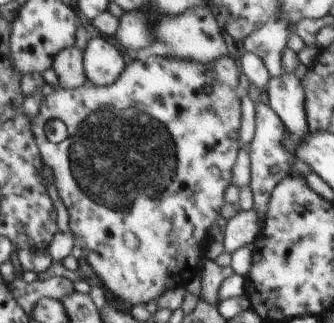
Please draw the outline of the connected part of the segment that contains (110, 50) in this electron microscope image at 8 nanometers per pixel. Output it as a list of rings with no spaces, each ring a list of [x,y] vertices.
[[[105,37],[91,38],[84,51],[84,66],[91,83],[98,86],[113,85],[126,69],[123,53]]]

